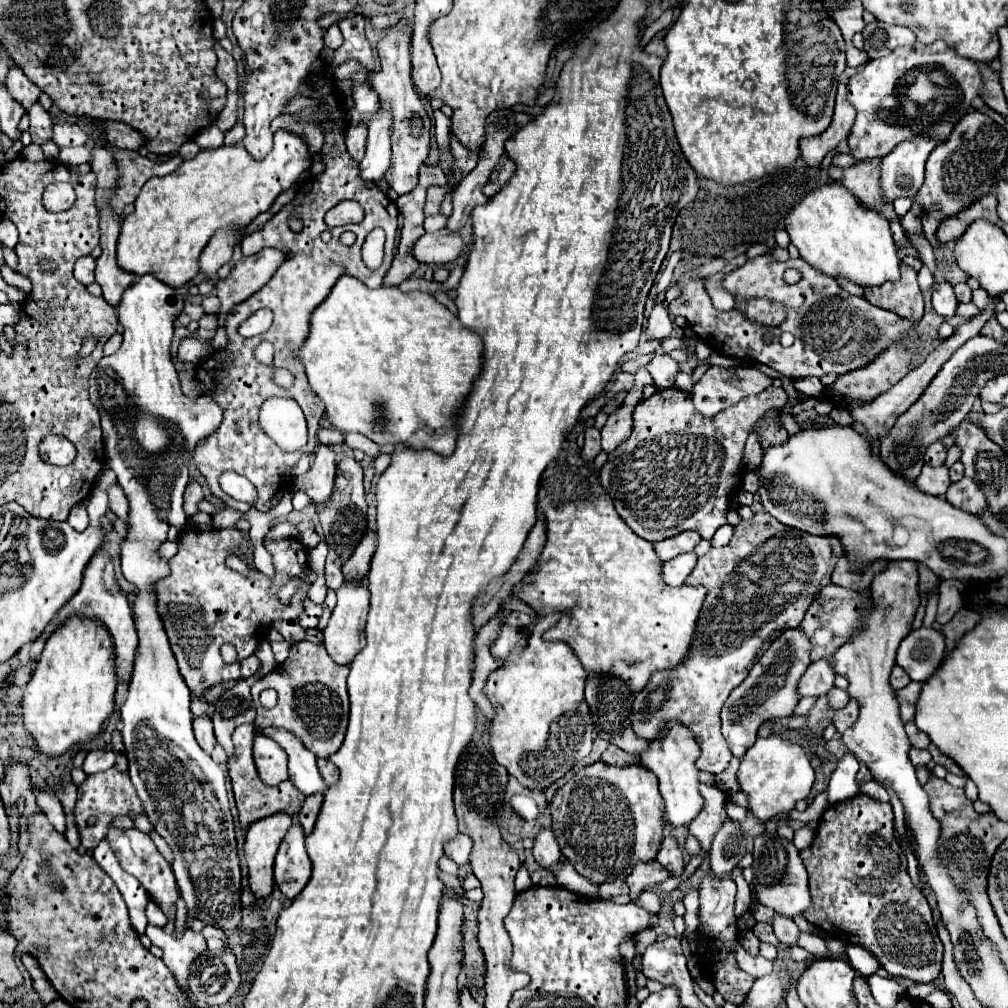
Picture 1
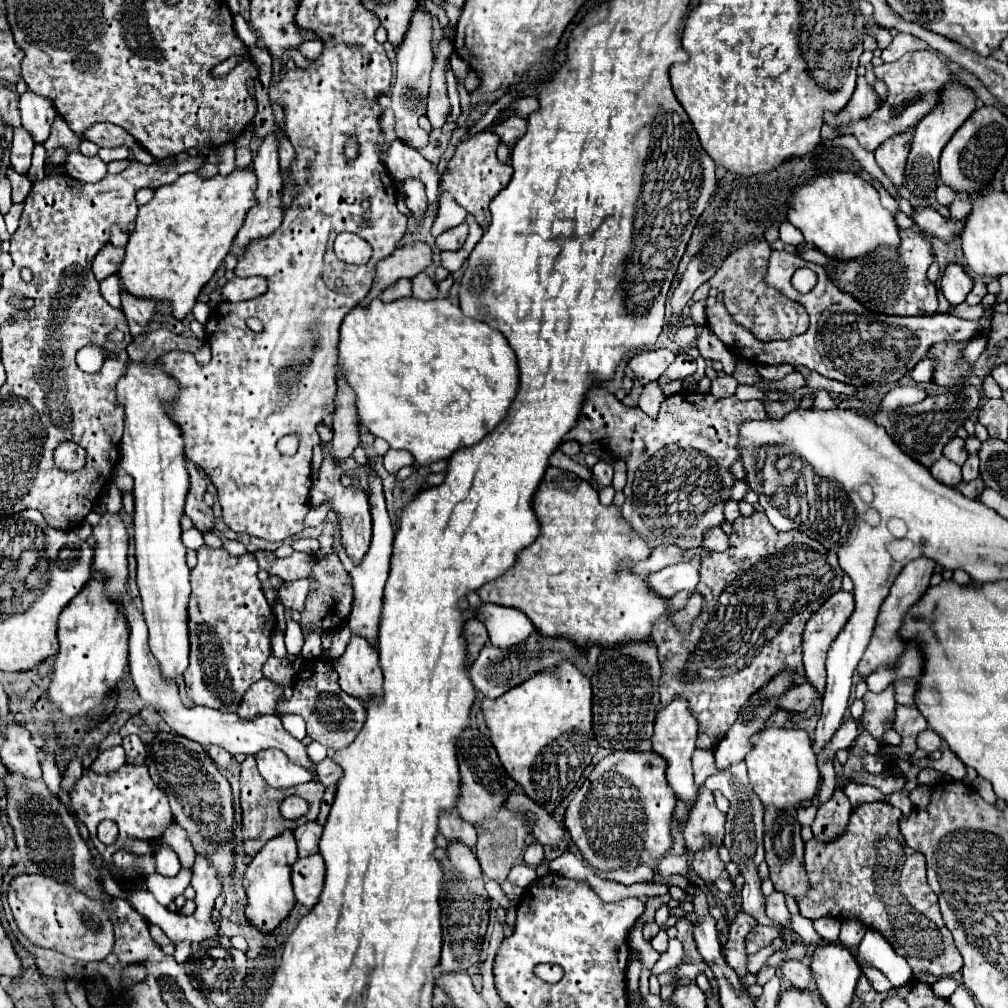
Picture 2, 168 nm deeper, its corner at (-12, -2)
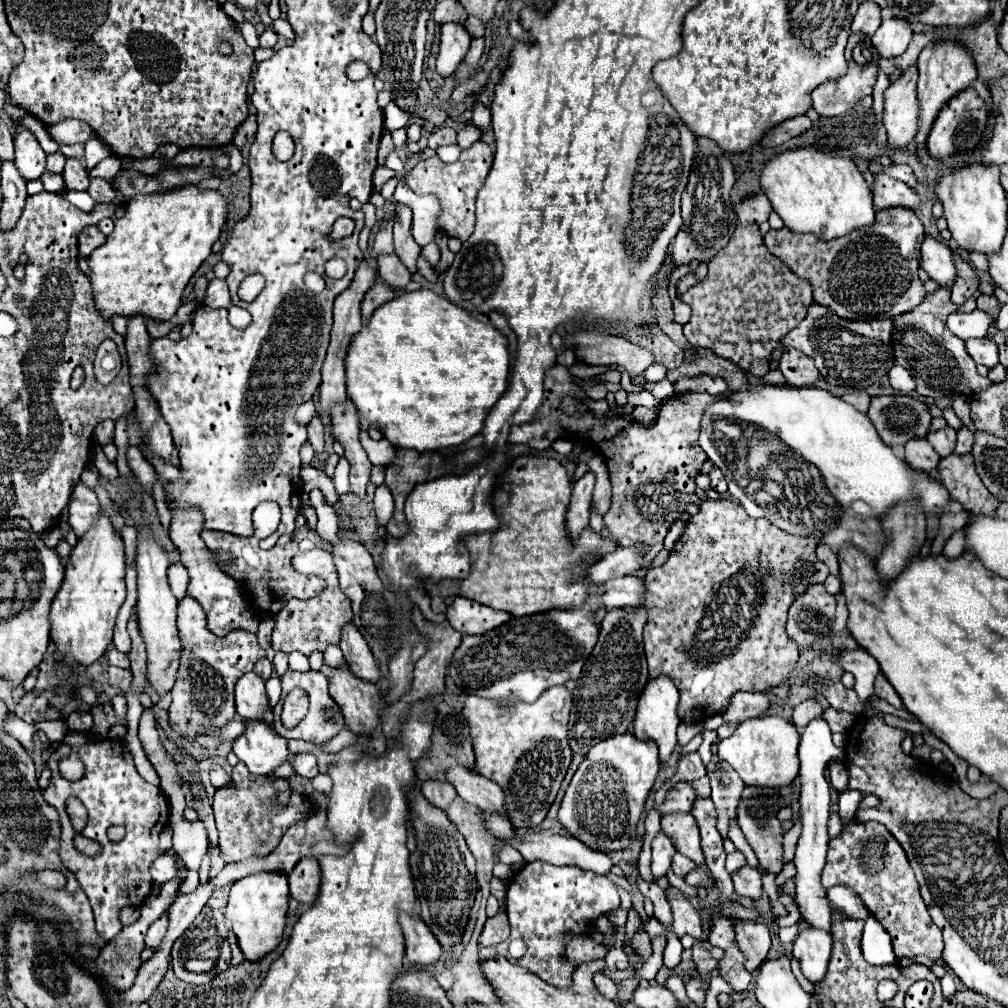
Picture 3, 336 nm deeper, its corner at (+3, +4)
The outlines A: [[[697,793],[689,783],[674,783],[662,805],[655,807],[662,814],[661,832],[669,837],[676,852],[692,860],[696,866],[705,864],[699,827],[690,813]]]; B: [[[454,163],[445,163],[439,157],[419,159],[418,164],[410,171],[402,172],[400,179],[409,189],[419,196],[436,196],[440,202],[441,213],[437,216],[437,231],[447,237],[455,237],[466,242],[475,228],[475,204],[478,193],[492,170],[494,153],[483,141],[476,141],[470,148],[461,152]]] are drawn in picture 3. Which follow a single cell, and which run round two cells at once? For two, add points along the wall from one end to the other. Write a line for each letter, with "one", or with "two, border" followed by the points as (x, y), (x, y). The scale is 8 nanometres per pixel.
A: two, border (689, 812), (678, 811), (662, 814)
B: one

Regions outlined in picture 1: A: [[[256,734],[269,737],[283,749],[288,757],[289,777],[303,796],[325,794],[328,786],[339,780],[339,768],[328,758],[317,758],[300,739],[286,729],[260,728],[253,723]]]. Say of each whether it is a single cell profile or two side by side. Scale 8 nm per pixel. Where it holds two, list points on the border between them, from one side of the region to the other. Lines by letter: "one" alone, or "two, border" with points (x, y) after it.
A: two, border (317, 758), (315, 762), (318, 773), (328, 785)

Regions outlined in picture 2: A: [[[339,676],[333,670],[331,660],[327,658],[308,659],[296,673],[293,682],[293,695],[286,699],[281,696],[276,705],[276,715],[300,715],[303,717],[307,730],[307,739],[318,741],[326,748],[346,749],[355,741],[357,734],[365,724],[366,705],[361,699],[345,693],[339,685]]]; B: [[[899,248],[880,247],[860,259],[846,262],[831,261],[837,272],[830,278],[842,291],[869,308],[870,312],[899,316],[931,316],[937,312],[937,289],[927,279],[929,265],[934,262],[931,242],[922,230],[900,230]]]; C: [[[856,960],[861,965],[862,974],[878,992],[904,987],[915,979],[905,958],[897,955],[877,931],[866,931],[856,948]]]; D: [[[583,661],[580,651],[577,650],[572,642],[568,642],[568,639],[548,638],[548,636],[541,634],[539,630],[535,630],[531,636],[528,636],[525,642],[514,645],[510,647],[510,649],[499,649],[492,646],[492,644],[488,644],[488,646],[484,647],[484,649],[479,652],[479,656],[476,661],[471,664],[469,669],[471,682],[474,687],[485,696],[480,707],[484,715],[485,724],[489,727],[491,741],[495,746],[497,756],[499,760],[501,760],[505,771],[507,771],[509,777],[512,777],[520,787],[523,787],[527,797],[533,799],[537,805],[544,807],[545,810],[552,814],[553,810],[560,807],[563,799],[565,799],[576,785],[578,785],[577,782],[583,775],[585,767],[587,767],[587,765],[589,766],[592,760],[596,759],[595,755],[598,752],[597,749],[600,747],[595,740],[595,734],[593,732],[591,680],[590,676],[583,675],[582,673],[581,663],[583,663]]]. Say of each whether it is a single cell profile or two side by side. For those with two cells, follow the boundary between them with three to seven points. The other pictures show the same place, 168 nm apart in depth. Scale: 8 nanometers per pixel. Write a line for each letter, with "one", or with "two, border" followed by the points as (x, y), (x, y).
A: one
B: one
C: two, border (861, 965), (869, 965), (877, 969), (893, 987)
D: two, border (580, 665), (570, 660), (560, 661), (543, 670), (535, 671), (494, 698), (485, 698)

